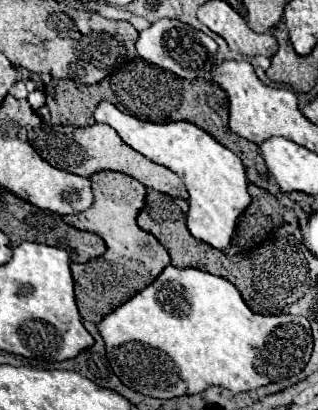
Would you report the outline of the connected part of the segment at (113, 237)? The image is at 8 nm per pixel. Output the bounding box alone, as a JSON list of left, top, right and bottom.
[63,171,169,323]

